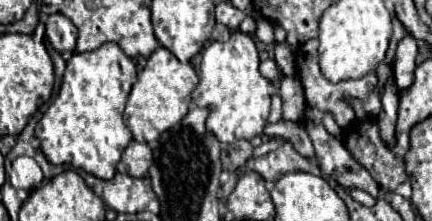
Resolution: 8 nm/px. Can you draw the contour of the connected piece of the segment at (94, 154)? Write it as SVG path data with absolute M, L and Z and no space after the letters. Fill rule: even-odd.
M107 42L91 52L73 54L67 62L57 98L43 114L41 122L35 126L35 136L41 142L41 150L43 150L45 158L51 164L71 164L75 168L85 170L87 174L93 174L95 178L105 178L105 180L113 178L117 162L121 160L125 146L133 140L133 136L123 120L123 108L125 108L127 96L129 96L135 80L137 80L137 66L135 66L133 58L129 58L113 42Z

